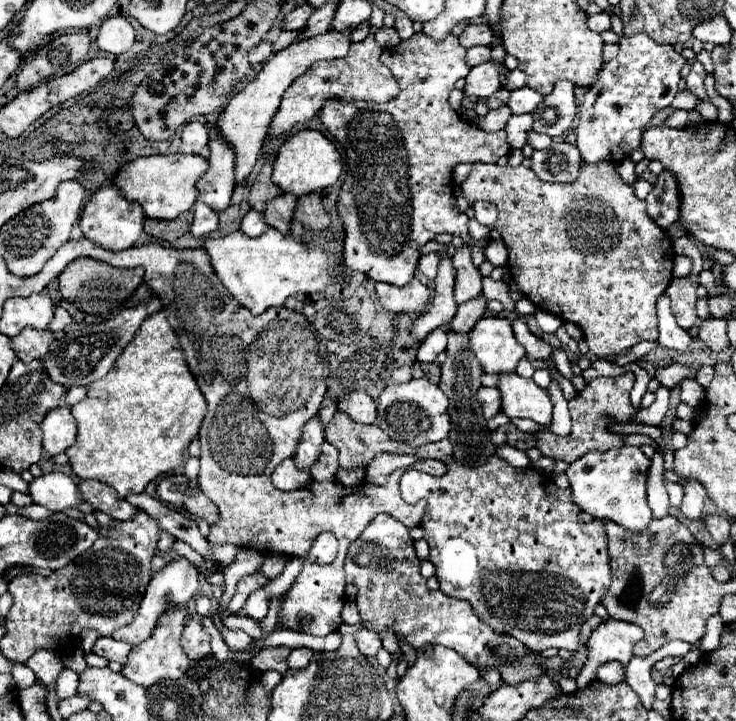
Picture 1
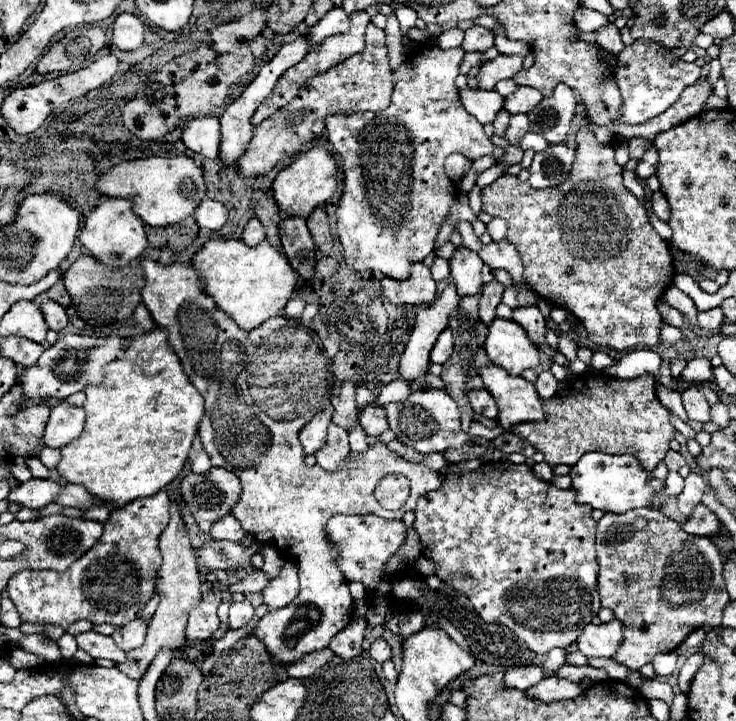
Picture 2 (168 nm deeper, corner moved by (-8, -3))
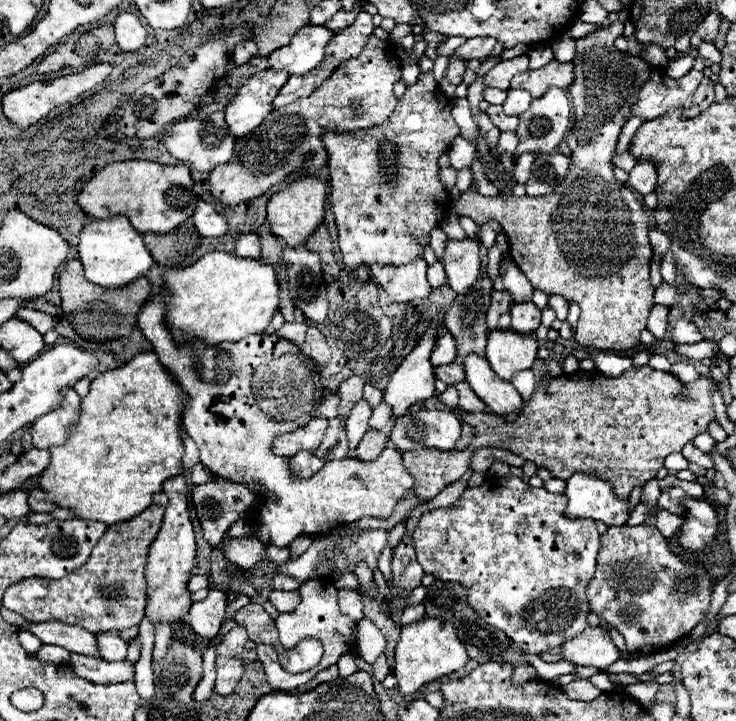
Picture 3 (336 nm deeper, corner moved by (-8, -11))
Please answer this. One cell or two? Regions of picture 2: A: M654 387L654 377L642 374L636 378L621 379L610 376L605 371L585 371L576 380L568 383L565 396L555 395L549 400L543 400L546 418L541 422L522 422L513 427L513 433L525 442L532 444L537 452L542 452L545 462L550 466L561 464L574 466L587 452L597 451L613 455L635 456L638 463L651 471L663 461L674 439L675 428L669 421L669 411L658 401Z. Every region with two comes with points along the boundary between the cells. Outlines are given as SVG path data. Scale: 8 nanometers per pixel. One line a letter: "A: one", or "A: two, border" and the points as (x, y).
A: one

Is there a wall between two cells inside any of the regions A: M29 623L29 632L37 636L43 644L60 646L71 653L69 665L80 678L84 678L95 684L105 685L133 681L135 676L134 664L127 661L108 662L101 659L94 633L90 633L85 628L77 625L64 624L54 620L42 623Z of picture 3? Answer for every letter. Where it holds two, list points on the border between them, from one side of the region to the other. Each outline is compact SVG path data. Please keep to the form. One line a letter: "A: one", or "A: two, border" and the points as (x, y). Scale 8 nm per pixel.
A: two, border (71, 653), (85, 653), (99, 657)

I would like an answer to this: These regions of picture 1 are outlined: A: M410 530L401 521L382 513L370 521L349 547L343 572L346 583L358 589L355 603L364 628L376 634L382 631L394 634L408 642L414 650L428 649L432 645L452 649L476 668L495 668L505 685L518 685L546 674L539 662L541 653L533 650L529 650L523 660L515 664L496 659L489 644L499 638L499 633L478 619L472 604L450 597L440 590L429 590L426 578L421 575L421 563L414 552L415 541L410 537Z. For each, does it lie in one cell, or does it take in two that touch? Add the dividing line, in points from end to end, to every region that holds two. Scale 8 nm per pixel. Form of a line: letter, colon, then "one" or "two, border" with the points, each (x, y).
A: one

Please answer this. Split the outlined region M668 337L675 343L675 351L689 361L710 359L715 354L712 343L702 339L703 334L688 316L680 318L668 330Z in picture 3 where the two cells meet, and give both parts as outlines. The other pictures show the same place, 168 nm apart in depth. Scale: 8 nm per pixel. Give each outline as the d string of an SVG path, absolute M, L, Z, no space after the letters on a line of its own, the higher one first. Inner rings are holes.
M688 316L680 318L671 330L668 330L669 340L678 344L694 344L702 341L703 334Z
M704 340L695 342L694 344L675 343L675 351L681 354L681 356L688 358L689 361L710 359L715 354L712 343L705 342Z

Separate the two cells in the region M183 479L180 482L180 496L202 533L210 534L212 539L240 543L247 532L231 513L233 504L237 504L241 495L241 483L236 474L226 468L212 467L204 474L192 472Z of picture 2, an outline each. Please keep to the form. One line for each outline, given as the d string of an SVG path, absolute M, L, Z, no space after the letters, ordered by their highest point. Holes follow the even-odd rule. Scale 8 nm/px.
M212 467L204 474L192 472L183 479L180 482L180 496L186 502L188 511L190 511L202 533L209 534L214 522L223 519L223 516L231 513L233 504L237 504L238 499L240 499L240 480L234 472L229 472L222 467Z
M232 513L226 514L223 519L216 520L209 534L212 539L234 543L240 543L247 536L247 532L244 532L239 520L236 520Z

